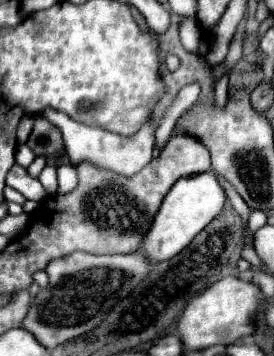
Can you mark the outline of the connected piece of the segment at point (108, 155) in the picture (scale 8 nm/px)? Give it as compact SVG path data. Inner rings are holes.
M44 112L42 114L46 120L50 120L52 124L56 124L60 130L62 130L62 140L64 140L64 148L66 148L66 154L70 158L70 162L76 166L80 164L82 160L88 160L100 168L108 168L112 172L120 172L124 176L128 174L136 174L140 172L140 168L144 168L150 160L152 160L152 154L154 154L154 122L152 118L146 120L146 124L140 128L140 132L132 138L124 138L124 136L116 136L112 132L106 132L102 128L96 128L96 126L86 126L86 124L80 124L80 122L74 122L72 118L60 114L60 112Z

